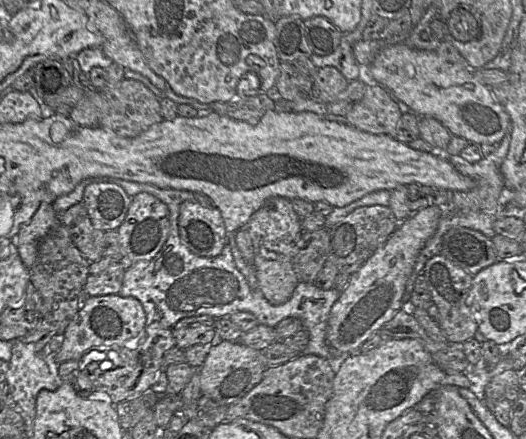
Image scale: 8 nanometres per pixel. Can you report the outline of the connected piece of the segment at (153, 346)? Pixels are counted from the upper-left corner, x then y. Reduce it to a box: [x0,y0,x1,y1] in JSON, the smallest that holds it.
[58,322,175,405]

